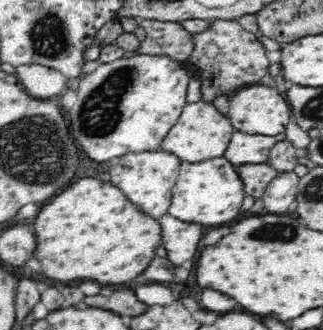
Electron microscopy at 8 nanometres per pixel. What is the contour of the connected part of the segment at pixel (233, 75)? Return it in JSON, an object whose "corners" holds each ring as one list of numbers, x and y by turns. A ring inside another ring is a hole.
{"corners":[[236,19,211,21,211,28,208,31,194,34,192,41,194,41,194,50,188,56,186,65,202,83,200,86,202,100,208,103,212,103,217,96,230,97,242,87,258,84,259,80,269,73,270,62,259,36,244,30],[210,46,218,48,214,56,206,54,206,50,210,50]]}

